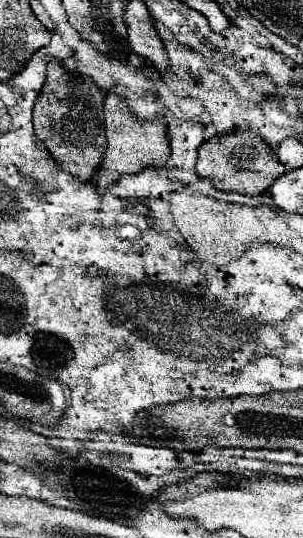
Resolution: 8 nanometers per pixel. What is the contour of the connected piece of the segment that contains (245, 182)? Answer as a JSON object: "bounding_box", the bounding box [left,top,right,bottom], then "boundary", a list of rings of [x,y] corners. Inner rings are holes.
{"bounding_box":[196,131,286,195],"boundary":[[[236,131],[232,135],[216,135],[210,141],[202,143],[198,149],[196,173],[198,177],[210,179],[216,189],[236,191],[244,195],[260,195],[272,187],[272,183],[286,171],[284,165],[276,159],[276,153],[270,145],[256,135],[254,131]]]}

